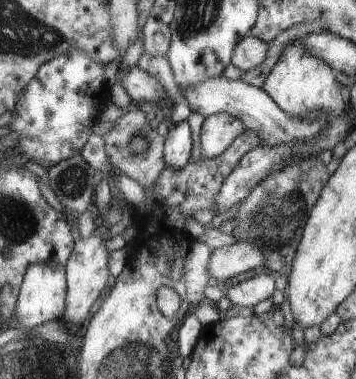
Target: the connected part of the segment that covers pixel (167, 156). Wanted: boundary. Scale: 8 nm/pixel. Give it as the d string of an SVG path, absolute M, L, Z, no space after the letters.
M180 120L169 126L163 137L163 158L165 165L175 170L184 167L189 161L192 139L187 120Z

